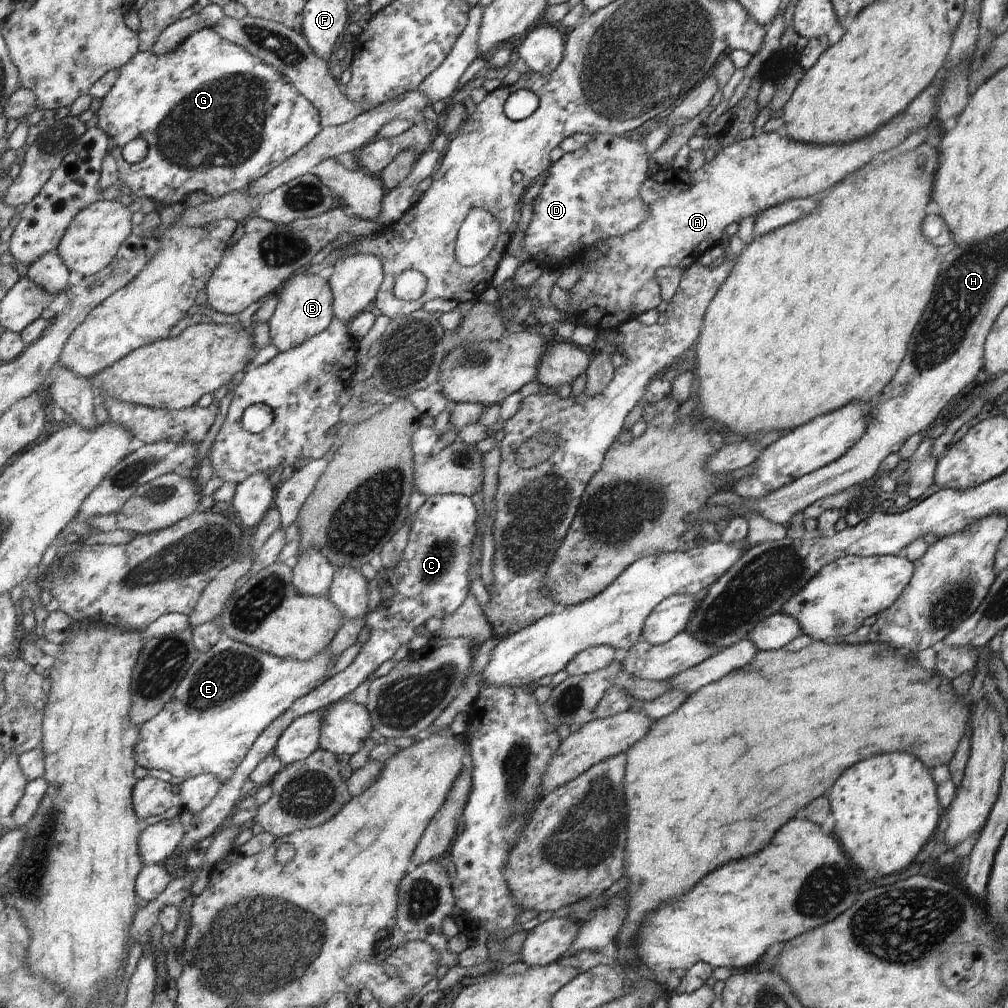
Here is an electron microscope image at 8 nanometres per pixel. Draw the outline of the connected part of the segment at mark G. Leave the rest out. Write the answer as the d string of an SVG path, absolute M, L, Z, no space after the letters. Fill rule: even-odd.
M209 27L191 33L183 44L180 44L173 52L158 55L154 51L139 51L125 66L119 70L119 78L111 92L102 100L97 111L97 127L104 130L110 136L110 152L117 161L120 178L131 188L131 197L136 201L138 198L149 198L154 202L160 202L162 206L175 204L185 205L195 201L201 194L210 194L213 198L229 194L233 191L247 190L252 183L274 168L281 166L288 158L297 154L304 146L310 144L319 132L323 130L322 118L319 109L302 95L293 86L290 78L284 75L278 68L267 64L261 57L251 54L245 47L230 43L218 32ZM136 138L143 138L149 145L149 154L137 164L131 164L123 158L124 146Z

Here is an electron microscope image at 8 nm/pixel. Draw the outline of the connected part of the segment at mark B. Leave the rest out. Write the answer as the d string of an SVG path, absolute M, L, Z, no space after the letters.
M299 272L285 283L276 292L279 302L275 314L268 322L270 324L270 338L279 352L294 349L318 336L329 328L334 316L334 290L328 280L314 274Z

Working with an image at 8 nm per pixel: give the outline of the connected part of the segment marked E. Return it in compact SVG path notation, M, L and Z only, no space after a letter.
M229 636L223 637L209 652L199 655L175 692L173 700L155 718L140 725L141 738L136 746L138 765L146 769L166 770L185 781L199 775L212 774L225 784L231 780L265 729L286 713L295 701L323 684L333 670L335 661L329 647L309 661L300 661L281 658Z

